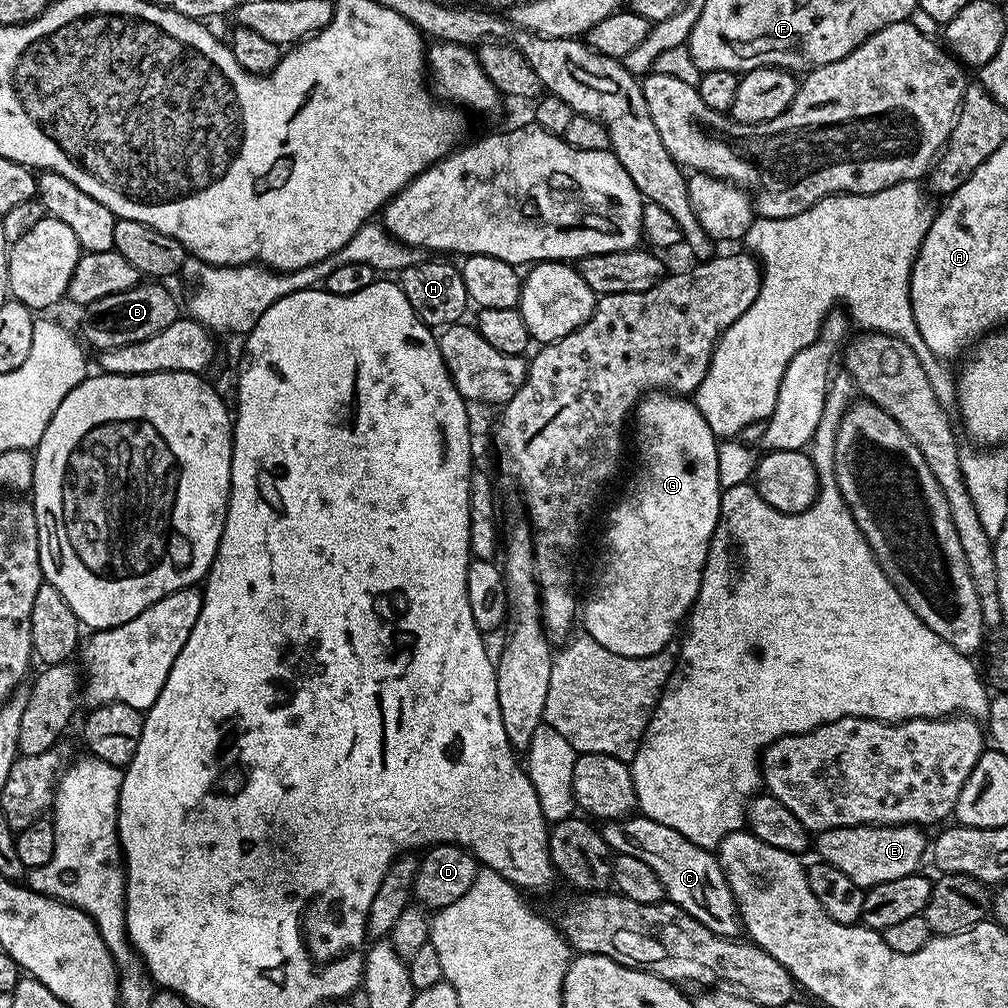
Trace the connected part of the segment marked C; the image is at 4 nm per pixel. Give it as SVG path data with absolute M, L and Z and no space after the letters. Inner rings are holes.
M639 814L622 820L603 821L599 834L613 853L642 858L642 862L646 862L646 866L658 874L665 897L702 922L702 926L714 930L714 934L719 936L736 938L741 935L742 925L736 910L736 899L732 897L715 851L698 846L682 838L678 830L670 830L670 826L662 826L662 822L654 822L649 816Z

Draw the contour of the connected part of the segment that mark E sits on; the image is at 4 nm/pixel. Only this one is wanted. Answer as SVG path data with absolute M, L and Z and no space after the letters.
M859 824L853 828L831 828L819 833L814 840L814 852L823 863L834 866L851 878L862 889L870 889L882 882L894 882L894 878L906 878L917 871L920 859L925 859L929 847L929 837L924 837L925 829L915 824Z

